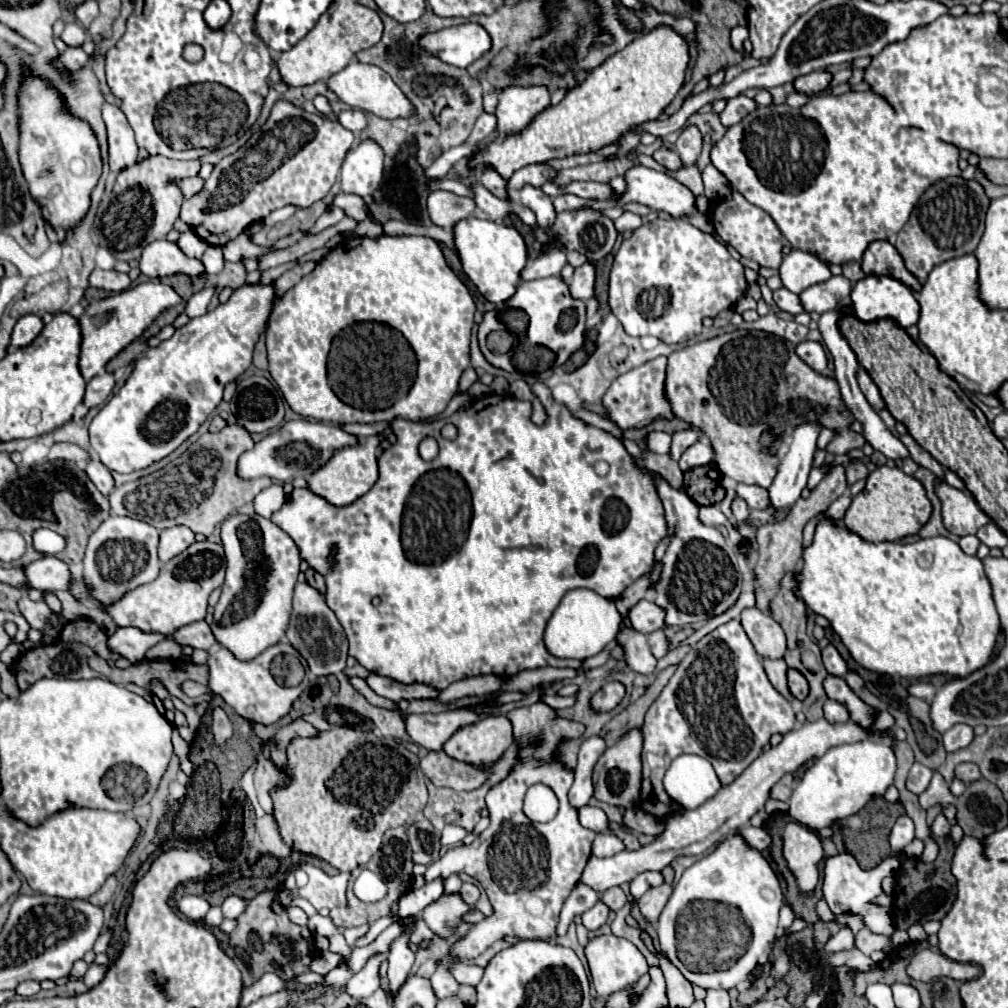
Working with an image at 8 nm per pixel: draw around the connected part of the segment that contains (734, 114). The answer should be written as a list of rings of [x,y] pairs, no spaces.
[[[736,96],[736,98],[728,100],[726,108],[720,112],[720,122],[724,128],[730,128],[732,124],[740,122],[748,112],[752,112],[754,108],[756,108],[756,102],[752,98]]]

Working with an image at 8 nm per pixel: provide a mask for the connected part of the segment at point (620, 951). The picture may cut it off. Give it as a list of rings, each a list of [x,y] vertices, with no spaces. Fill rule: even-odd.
[[[602,934],[602,936],[590,938],[588,944],[584,946],[584,954],[586,954],[588,966],[590,966],[594,988],[600,998],[606,998],[614,992],[638,982],[638,978],[648,972],[648,962],[642,956],[642,952],[630,940],[618,938],[614,934],[606,934],[606,936]]]

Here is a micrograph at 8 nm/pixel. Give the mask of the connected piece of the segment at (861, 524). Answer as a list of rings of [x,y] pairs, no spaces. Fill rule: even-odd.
[[[878,466],[866,478],[864,490],[852,498],[852,504],[844,516],[844,524],[868,542],[896,542],[904,536],[918,534],[930,516],[932,502],[928,500],[920,480],[904,474],[898,466]]]

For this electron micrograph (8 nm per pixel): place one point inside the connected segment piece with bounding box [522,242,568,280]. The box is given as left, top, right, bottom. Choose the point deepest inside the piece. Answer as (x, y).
(554, 259)

